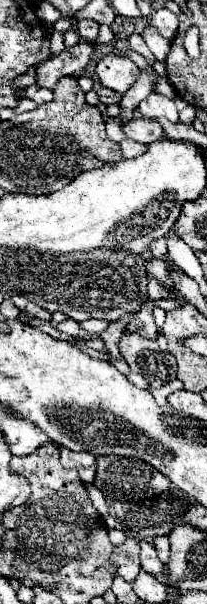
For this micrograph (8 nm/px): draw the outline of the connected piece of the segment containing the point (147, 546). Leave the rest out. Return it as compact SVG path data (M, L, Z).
M141 541L139 545L141 545L141 553L139 553L139 557L141 557L141 567L143 567L143 571L147 571L147 573L151 573L151 575L161 573L165 567L163 567L163 563L159 561L153 543Z

